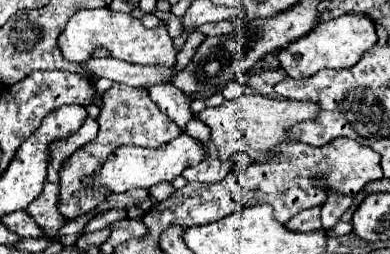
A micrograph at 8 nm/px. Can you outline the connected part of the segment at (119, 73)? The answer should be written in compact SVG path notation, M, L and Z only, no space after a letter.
M112 57L104 59L88 59L84 61L84 67L98 77L106 77L116 83L124 83L130 87L150 87L150 83L170 83L172 81L172 69L166 67L142 67L124 63Z

